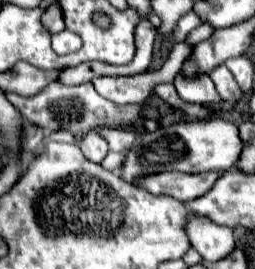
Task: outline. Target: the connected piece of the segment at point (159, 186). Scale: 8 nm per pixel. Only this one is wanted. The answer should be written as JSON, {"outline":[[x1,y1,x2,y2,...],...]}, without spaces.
{"outline":[[163,172,163,174,147,174,147,178,141,178,137,184,139,184,141,188,145,188,147,192,155,194,155,196,159,196,159,194,163,194,163,196,171,196,171,198,175,198,175,200,179,200,179,202,185,204,185,202,191,202,191,200,203,196,207,190,211,190,211,186,215,184,215,180,213,180,215,176,219,176,219,174,213,174,213,172,207,172,207,174]]}

